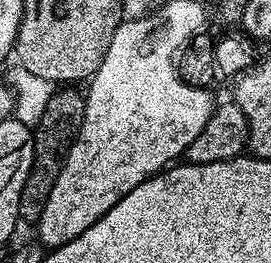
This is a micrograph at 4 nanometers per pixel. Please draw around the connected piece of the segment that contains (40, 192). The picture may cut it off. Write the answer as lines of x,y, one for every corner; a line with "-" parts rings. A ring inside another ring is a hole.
78,88
55,89
54,95
48,100
44,116
33,131
34,159
24,180
24,188
20,192
18,216
23,223
37,224
40,220
44,212
44,204
48,204
52,184
56,184
56,176
60,176
60,168
66,158
66,151
70,149
72,136
77,134
82,126
85,111
86,99
83,91

